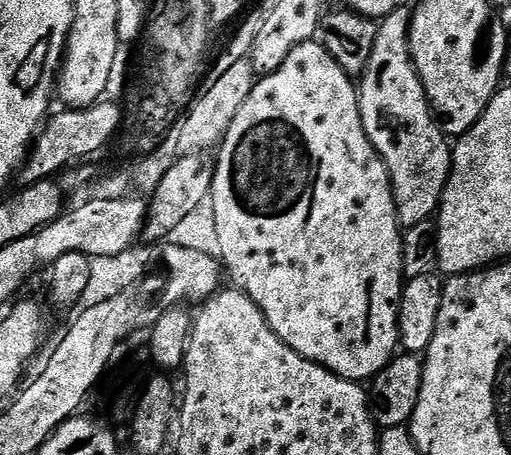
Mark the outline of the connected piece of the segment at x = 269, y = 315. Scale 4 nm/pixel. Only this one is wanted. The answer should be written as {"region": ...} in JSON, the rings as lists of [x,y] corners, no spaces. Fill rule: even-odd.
{"region":[[[315,39],[294,46],[278,70],[268,76],[260,76],[255,81],[249,97],[242,103],[242,108],[238,110],[228,132],[224,133],[218,152],[220,157],[217,155],[214,160],[216,173],[212,179],[211,194],[220,247],[218,256],[227,275],[228,272],[232,275],[231,283],[256,303],[270,330],[274,330],[274,334],[278,334],[280,341],[290,346],[290,350],[347,380],[371,381],[397,355],[400,343],[400,295],[404,293],[406,279],[403,270],[402,225],[396,216],[392,179],[384,159],[374,150],[362,126],[360,98],[353,77],[344,72],[342,66],[338,66],[338,62],[334,62],[332,55],[325,50],[324,45]]]}

